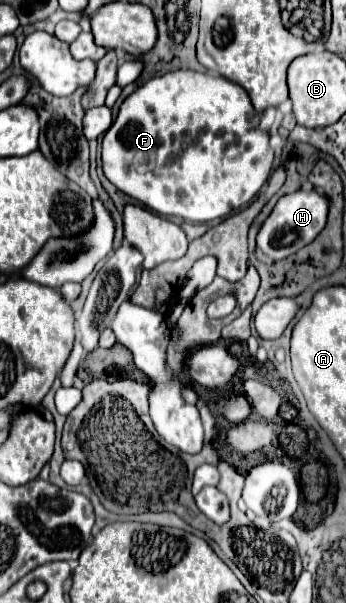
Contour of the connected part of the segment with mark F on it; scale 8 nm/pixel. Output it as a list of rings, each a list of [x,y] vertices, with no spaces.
[[[193,70],[167,72],[163,76],[151,78],[143,86],[139,86],[121,104],[115,122],[107,130],[107,134],[103,138],[103,144],[101,144],[103,146],[103,172],[121,192],[125,192],[127,196],[135,198],[137,202],[145,204],[147,208],[151,208],[153,212],[157,212],[161,216],[177,216],[177,218],[183,218],[187,222],[219,220],[219,218],[225,218],[225,216],[237,212],[241,206],[253,202],[253,198],[257,196],[259,188],[269,180],[269,174],[271,174],[271,168],[273,168],[273,160],[275,160],[275,152],[269,146],[269,132],[261,130],[259,122],[261,122],[261,114],[253,108],[249,94],[239,84],[235,84],[235,82],[231,82],[231,80],[227,80],[223,76],[217,76],[217,74],[203,74],[203,72],[193,72]]]

